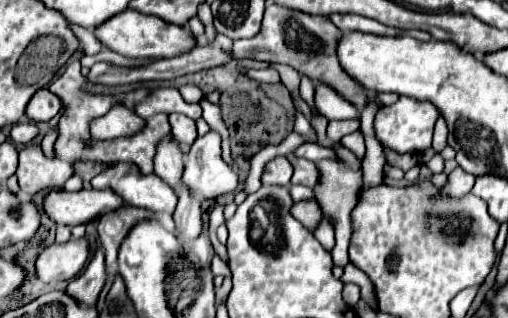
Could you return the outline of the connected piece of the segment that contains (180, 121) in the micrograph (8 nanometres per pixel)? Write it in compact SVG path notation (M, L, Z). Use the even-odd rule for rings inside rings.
M170 115L170 125L172 125L172 135L180 141L180 143L186 143L186 145L192 145L194 139L198 137L196 135L196 125L190 117L186 115Z

